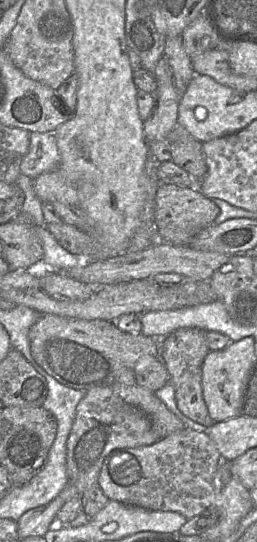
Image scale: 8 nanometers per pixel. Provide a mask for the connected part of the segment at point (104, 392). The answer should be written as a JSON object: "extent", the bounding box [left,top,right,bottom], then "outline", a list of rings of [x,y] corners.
{"extent":[67,387,161,496],"outline":[[[95,387],[85,392],[76,408],[76,416],[67,440],[67,473],[69,482],[77,487],[80,496],[98,483],[105,458],[115,450],[152,445],[161,440],[159,430],[150,417],[139,408],[126,403],[111,387]]]}

